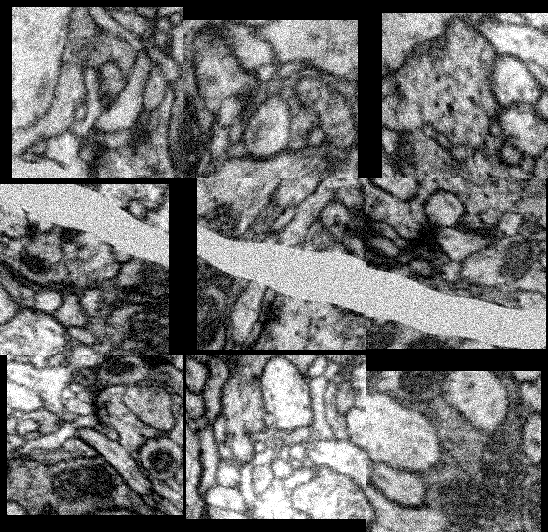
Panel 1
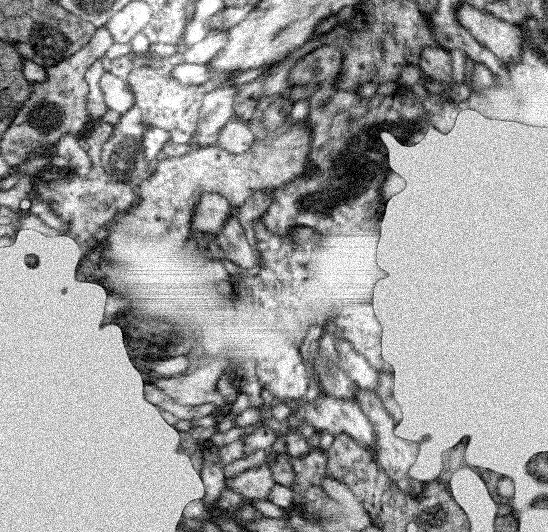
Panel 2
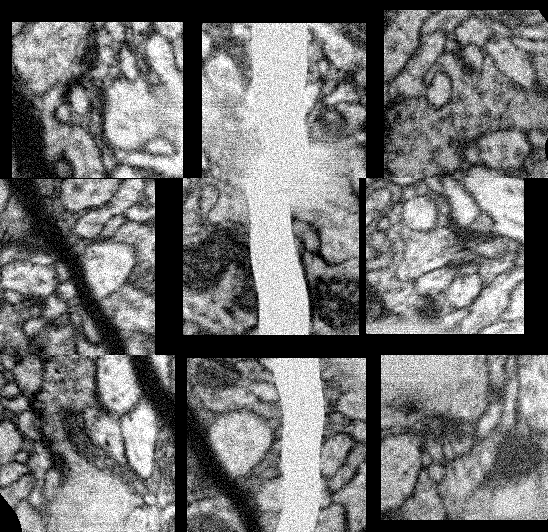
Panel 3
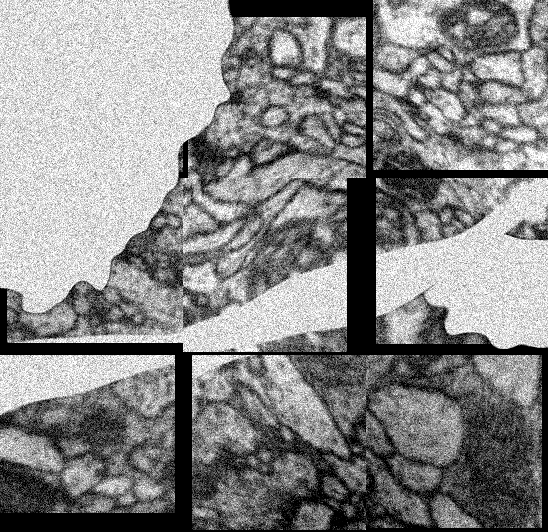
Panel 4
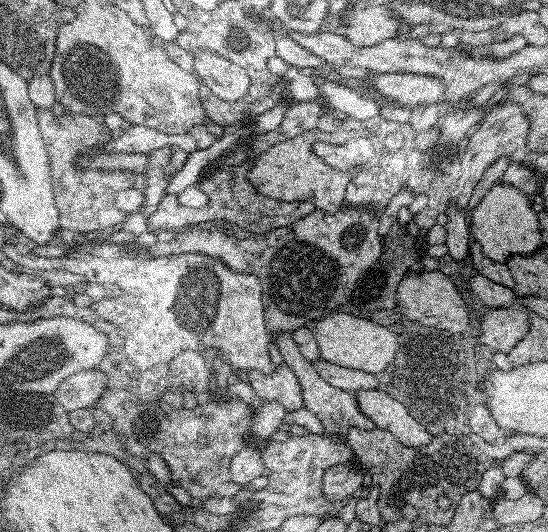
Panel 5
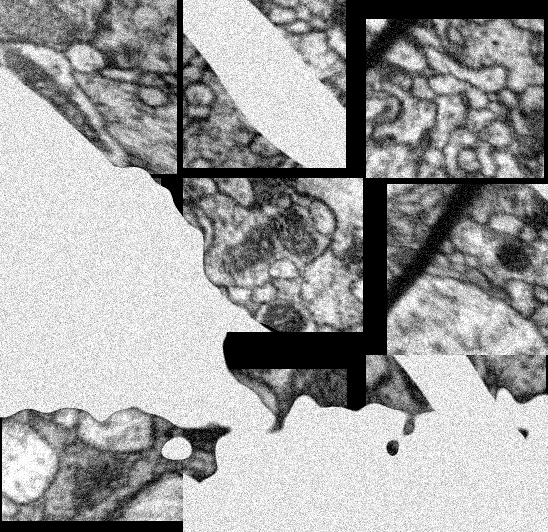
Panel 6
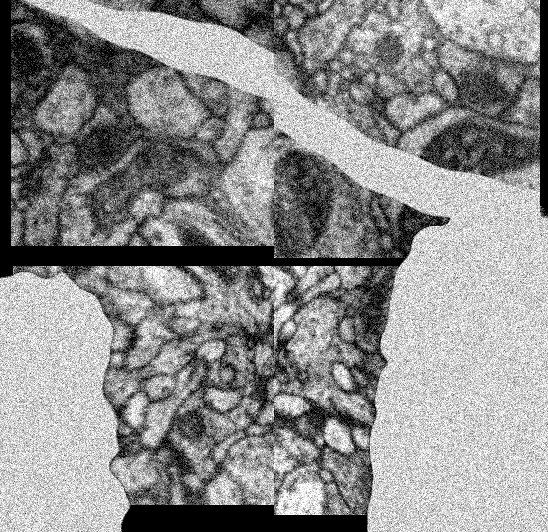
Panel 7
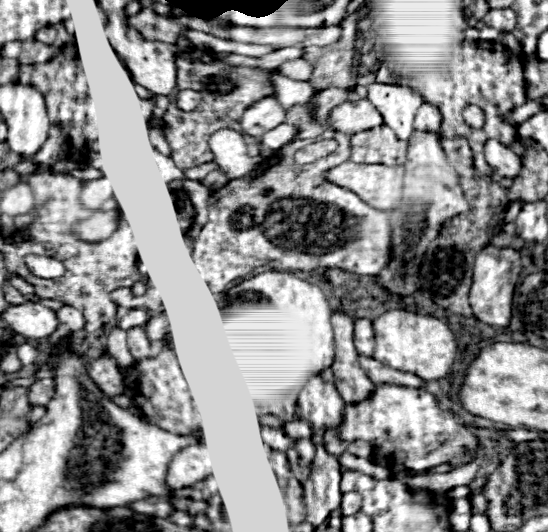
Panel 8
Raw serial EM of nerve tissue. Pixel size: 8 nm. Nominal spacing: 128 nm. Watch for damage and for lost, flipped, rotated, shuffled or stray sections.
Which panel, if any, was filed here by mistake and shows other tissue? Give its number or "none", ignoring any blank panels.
none

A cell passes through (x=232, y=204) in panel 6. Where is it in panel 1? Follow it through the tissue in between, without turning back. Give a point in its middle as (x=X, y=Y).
(x=333, y=500)

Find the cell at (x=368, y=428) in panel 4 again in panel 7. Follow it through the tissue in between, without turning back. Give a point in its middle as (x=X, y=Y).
(x=207, y=131)

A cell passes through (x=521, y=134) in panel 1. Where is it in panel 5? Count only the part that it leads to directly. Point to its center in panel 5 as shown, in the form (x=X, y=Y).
(x=416, y=90)

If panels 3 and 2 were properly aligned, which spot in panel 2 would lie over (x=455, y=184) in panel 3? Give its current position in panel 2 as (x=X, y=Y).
(x=288, y=35)

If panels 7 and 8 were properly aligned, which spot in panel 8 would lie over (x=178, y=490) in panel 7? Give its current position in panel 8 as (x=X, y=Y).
(x=174, y=31)

